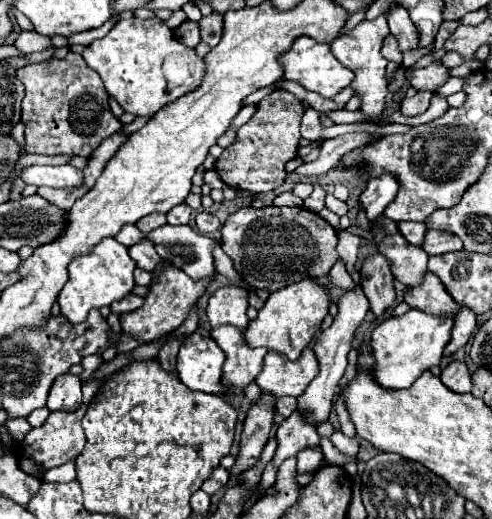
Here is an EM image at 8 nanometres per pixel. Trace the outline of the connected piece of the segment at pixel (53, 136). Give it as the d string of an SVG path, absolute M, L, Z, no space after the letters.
M69 52L63 60L51 58L17 70L19 82L25 86L23 116L25 150L29 154L79 154L89 156L103 138L121 130L121 122L109 108L109 96L103 80L91 70L81 54Z

